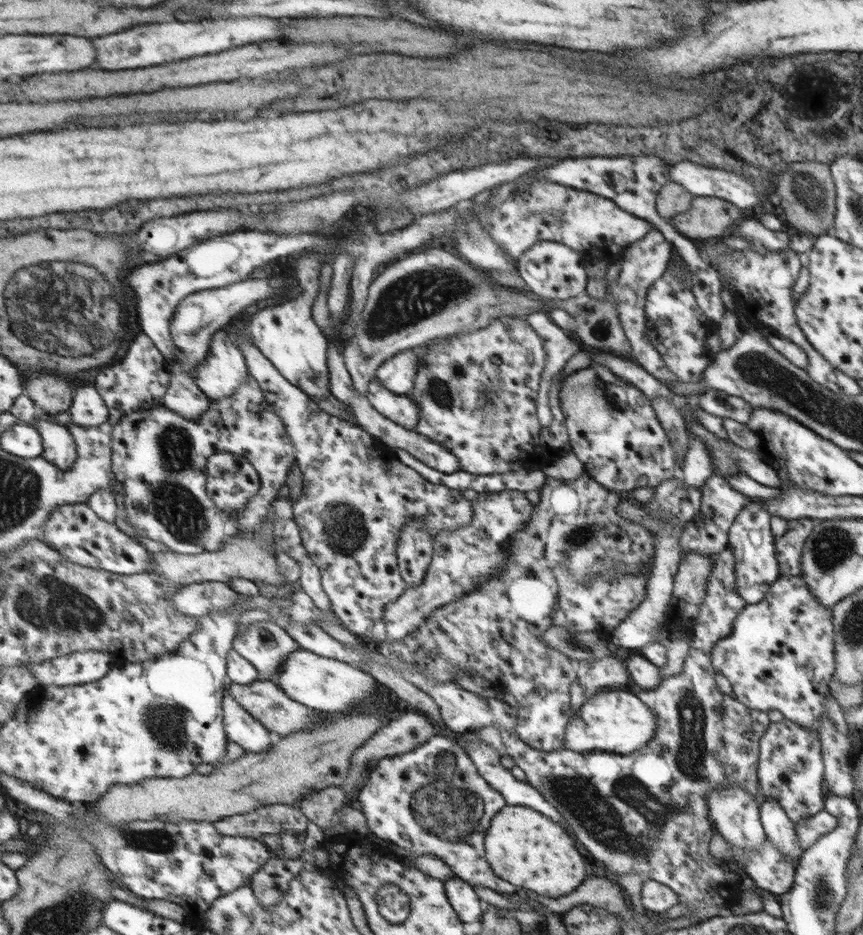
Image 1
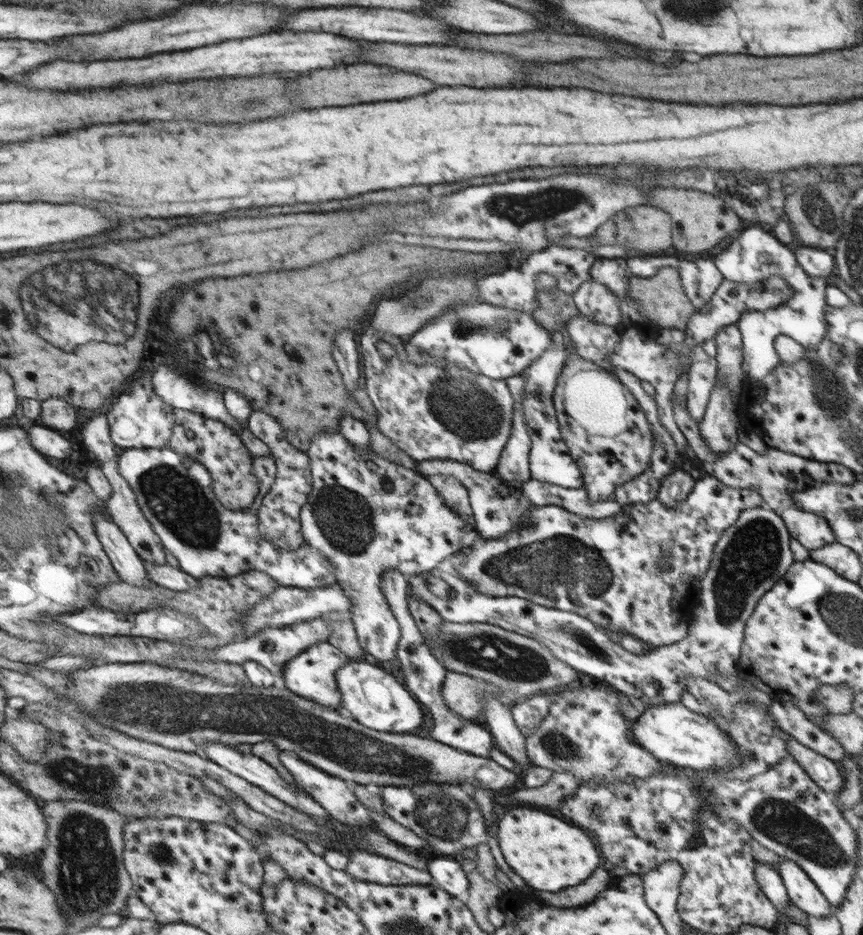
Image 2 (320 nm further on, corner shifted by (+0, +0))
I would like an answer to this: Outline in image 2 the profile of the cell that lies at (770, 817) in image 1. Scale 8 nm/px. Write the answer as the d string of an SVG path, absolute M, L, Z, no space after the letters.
M780 858L776 871L781 877L787 898L799 910L809 917L821 918L831 914L829 902L795 861Z

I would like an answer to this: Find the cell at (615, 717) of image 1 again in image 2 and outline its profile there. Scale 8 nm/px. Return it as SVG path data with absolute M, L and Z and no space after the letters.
M680 702L645 706L639 717L631 721L634 740L641 748L664 763L675 767L707 770L708 768L732 768L739 766L742 756L730 736L702 712L688 710Z

